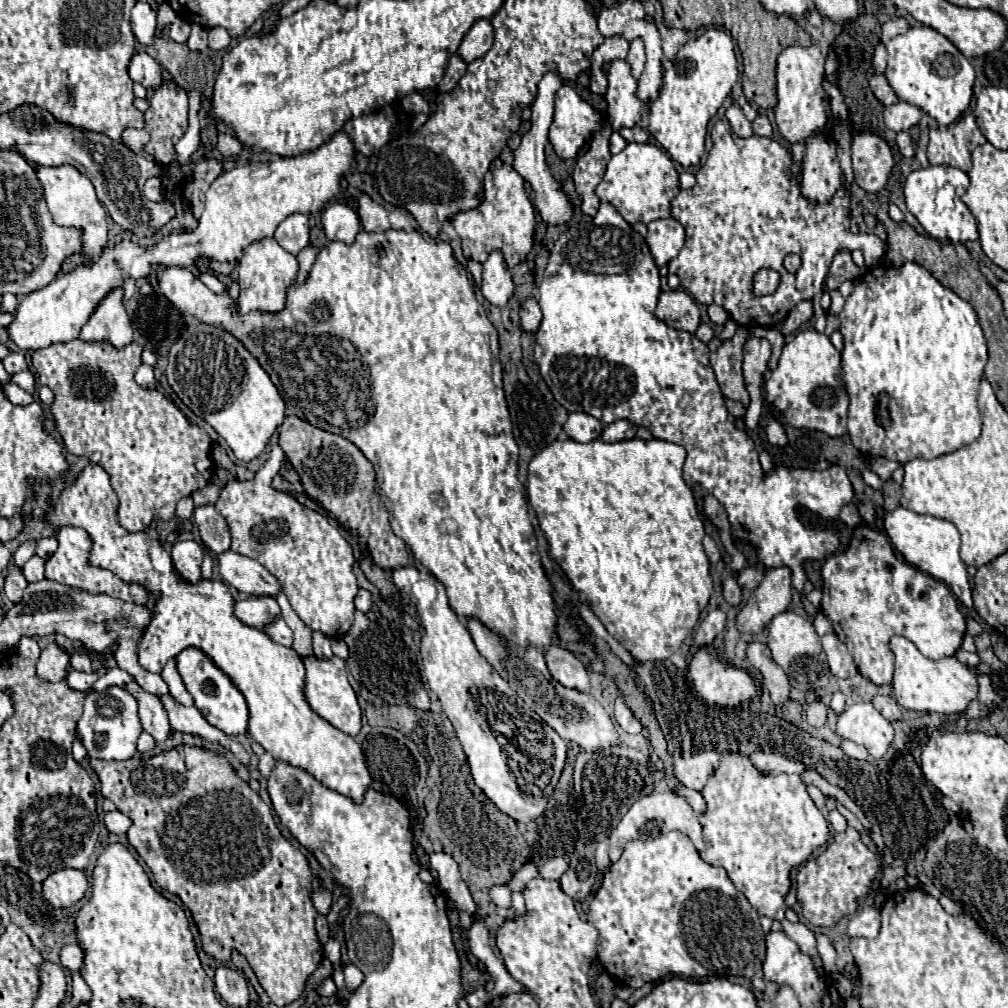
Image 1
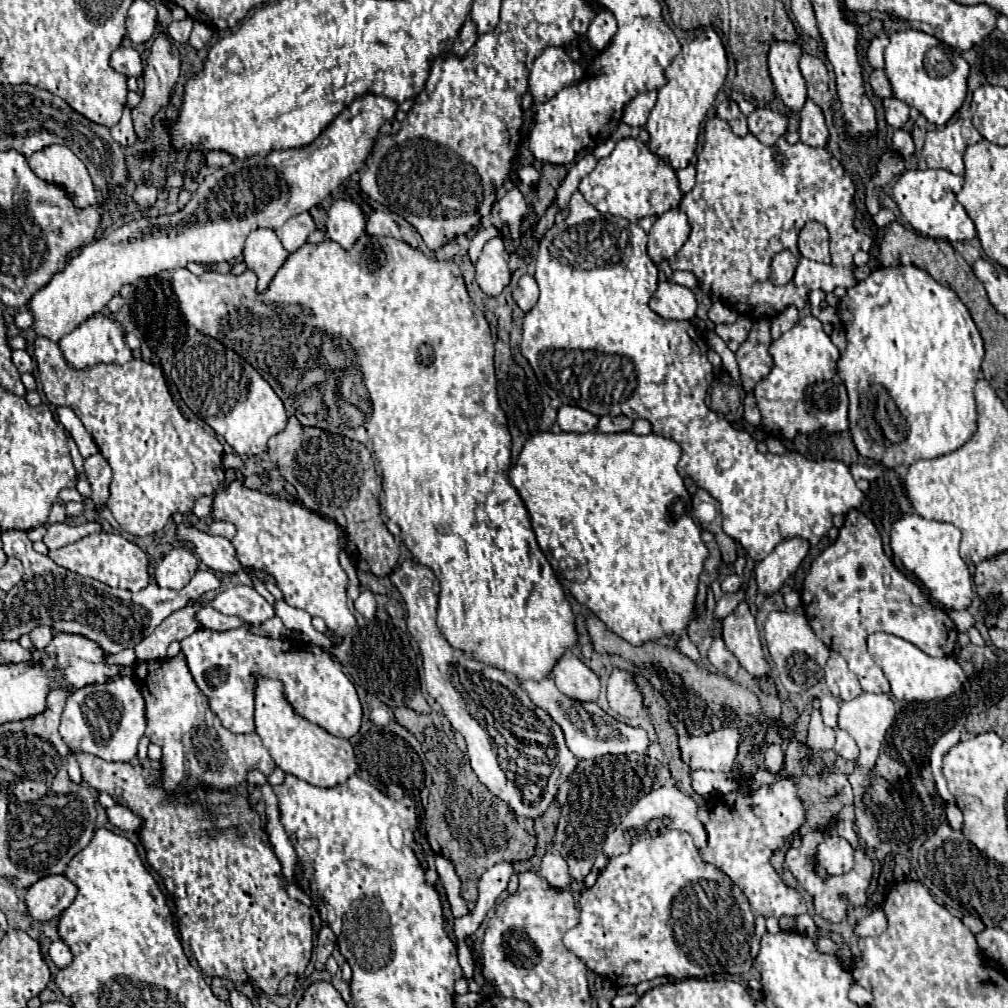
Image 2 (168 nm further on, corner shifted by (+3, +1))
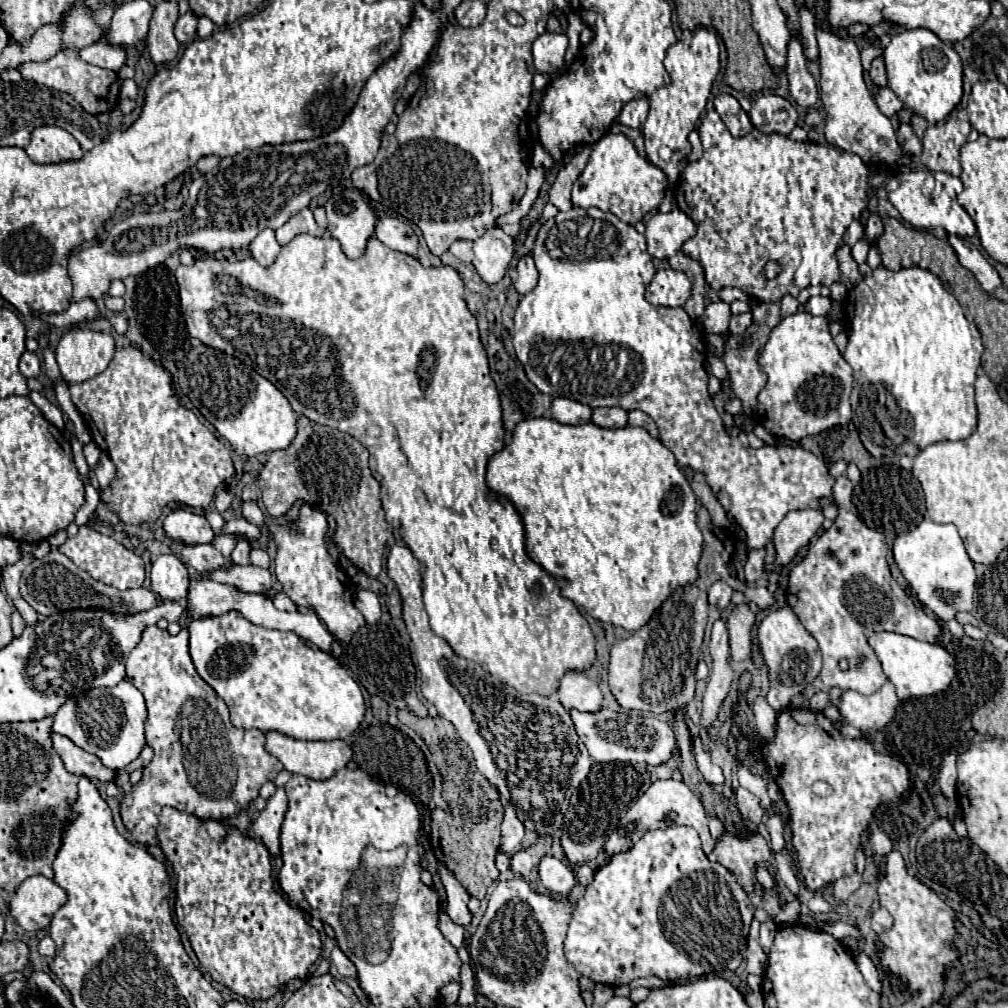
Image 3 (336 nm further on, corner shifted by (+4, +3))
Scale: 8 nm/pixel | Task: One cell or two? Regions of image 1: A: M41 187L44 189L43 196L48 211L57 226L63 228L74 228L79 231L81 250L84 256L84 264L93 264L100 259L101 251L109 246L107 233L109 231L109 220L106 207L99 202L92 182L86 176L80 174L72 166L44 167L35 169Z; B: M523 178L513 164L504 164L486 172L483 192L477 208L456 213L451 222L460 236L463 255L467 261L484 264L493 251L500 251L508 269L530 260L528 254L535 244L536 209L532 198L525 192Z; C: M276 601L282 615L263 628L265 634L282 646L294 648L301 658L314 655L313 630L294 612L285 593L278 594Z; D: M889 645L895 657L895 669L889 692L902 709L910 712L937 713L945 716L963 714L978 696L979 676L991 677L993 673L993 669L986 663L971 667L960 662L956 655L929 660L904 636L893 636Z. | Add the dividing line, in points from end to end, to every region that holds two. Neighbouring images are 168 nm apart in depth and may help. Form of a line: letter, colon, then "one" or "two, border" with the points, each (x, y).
A: one
B: one
C: two, border (281, 616), (291, 629), (292, 646)
D: one

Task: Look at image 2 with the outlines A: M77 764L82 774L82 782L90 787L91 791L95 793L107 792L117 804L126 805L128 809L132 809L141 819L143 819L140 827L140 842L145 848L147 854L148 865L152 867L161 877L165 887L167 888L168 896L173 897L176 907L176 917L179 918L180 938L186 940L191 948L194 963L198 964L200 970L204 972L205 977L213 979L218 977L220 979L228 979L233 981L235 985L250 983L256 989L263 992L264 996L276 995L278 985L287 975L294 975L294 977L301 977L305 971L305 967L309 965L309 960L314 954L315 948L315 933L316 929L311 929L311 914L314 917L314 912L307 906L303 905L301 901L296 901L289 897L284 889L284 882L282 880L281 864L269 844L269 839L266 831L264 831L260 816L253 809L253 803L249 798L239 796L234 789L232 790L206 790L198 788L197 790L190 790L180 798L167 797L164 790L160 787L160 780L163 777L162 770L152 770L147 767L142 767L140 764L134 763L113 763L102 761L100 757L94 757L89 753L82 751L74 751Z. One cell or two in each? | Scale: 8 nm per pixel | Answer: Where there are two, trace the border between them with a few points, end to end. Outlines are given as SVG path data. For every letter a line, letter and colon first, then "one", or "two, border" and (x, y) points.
A: one

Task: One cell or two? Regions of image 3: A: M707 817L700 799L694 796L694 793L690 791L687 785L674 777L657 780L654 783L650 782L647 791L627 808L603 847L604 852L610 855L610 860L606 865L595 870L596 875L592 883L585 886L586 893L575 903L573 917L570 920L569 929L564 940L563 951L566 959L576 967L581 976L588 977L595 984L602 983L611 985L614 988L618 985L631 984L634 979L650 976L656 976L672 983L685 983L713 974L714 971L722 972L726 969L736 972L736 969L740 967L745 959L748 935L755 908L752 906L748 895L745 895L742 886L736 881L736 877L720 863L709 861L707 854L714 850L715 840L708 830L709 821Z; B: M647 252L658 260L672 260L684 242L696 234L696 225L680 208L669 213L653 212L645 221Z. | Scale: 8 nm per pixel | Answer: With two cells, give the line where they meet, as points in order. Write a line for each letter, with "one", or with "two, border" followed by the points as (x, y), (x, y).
A: two, border (706, 854), (691, 826), (671, 825), (648, 830), (628, 850), (610, 856)
B: one

